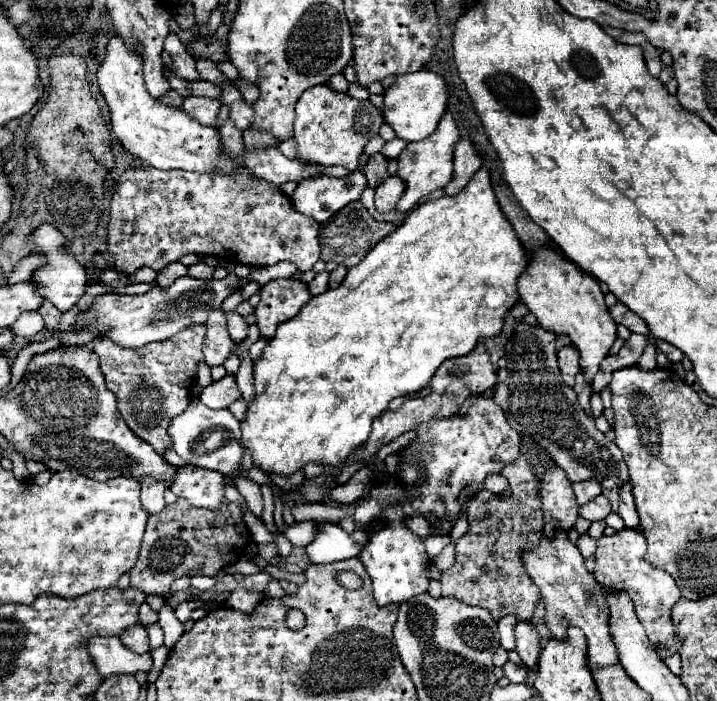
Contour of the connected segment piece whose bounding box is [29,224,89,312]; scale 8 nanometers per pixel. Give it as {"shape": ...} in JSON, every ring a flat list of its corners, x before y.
{"shape":[[41,224,41,228,35,230,35,234,31,236,29,242,37,246,39,254,45,254,49,258,49,262,43,268,33,272,33,282,37,282,37,292,45,300,53,302,61,312,71,310,79,302,79,298,85,294,85,286,89,282,87,274,85,274,85,268,67,250,67,240,63,238,63,234,53,224]]}

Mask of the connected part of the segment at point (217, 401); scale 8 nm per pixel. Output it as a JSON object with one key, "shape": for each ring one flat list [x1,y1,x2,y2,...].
{"shape":[[225,376,223,380,213,382,211,386,203,388,199,400,209,408,229,408,239,396,241,396,241,392,235,384,235,378]]}

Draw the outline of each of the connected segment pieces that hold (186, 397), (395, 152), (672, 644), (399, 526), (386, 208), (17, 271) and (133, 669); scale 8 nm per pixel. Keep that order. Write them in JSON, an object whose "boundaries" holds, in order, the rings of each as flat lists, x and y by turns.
{"boundaries":[[[191,324,191,328,185,328,179,336,143,348,119,348,119,344,111,344,111,340,93,340,89,344,101,358,105,384,117,398,119,414,127,426,161,456,171,448,167,424,191,402,191,384,197,376,197,366,203,362,203,338,205,324]],[[395,138,395,140,391,140,391,142,387,142,387,144,383,146,381,154,385,154,387,158,397,158,405,146,407,146,407,142,405,142,405,140]],[[623,528,619,532,615,532,613,536,601,536,597,540,593,576,599,584,613,588,617,592,621,590,621,592,629,594,629,598,633,600,633,606,635,606,635,614,637,614,639,622,643,624,651,646,655,648,659,658,665,660,667,654,681,652,681,638,677,636,677,630,671,622,671,608,681,598,681,590,675,584,671,574,667,574,659,568,651,568,651,564,647,564,645,550,647,550,647,542,639,530]],[[391,506,383,512,383,528,373,532,369,536,369,544,365,544,363,552,359,554,359,560,363,562,371,584,373,584,373,596,379,606,387,604,403,604,411,600,413,596,419,596,427,592,429,586,429,576,427,576,427,566,429,566,429,556,425,552,423,540,415,536,405,524,403,524,403,512,401,506]],[[389,176,385,178,377,188,375,188,375,208,379,212,391,212,395,210,397,200,403,196,405,186,399,176]],[[38,254,23,258,16,264,13,272,7,278,8,284,13,285,30,280,32,272,45,263,46,258]],[[93,636,87,644,87,650,93,656,99,674,105,678,113,674,133,674,133,676,137,672,149,674,153,670,151,652,135,654,127,646,123,646,123,642,117,636,113,638]]]}

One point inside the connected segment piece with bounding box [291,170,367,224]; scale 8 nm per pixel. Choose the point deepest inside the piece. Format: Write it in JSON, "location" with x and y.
{"location":[320,198]}

